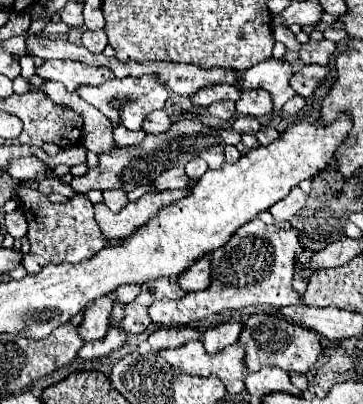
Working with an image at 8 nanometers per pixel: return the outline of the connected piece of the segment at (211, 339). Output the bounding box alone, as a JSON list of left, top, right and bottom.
[202,322,242,354]

